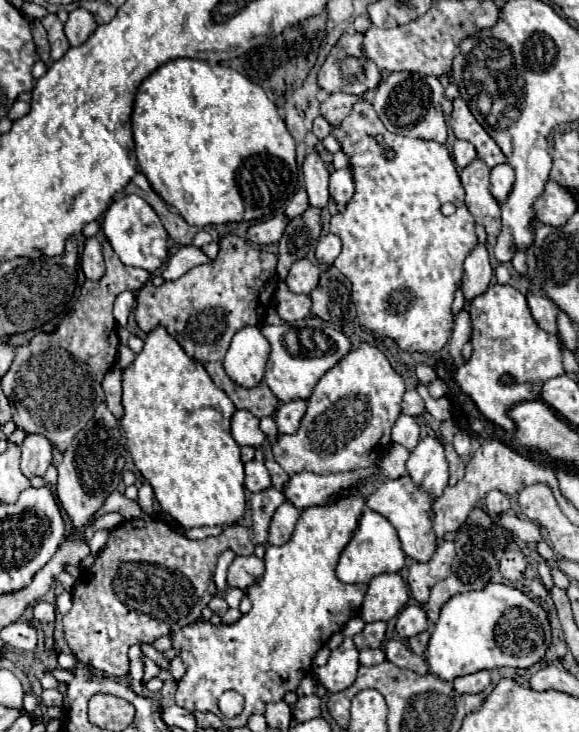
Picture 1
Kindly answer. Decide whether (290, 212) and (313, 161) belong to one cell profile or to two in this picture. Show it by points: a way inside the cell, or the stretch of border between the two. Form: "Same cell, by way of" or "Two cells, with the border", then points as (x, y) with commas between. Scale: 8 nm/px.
Two cells, with the border (302, 187), (307, 191), (310, 207)

